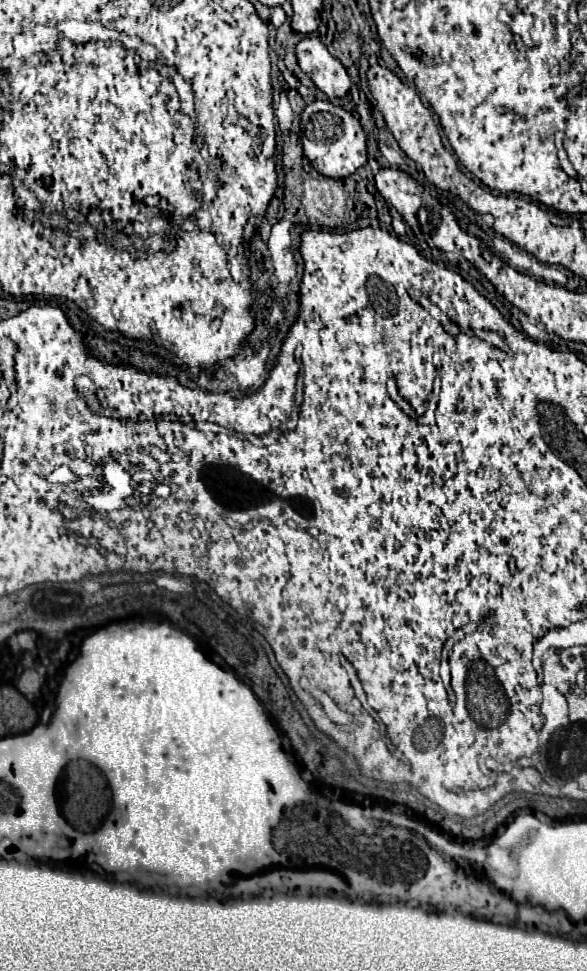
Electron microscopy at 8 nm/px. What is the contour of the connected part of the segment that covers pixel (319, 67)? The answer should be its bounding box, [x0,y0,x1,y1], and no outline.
[297,36,351,100]

